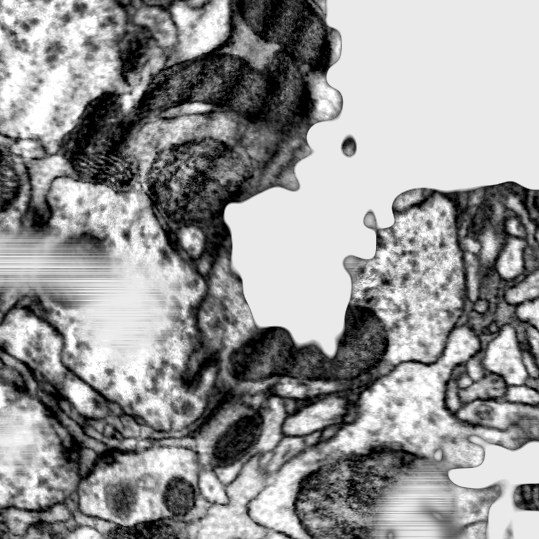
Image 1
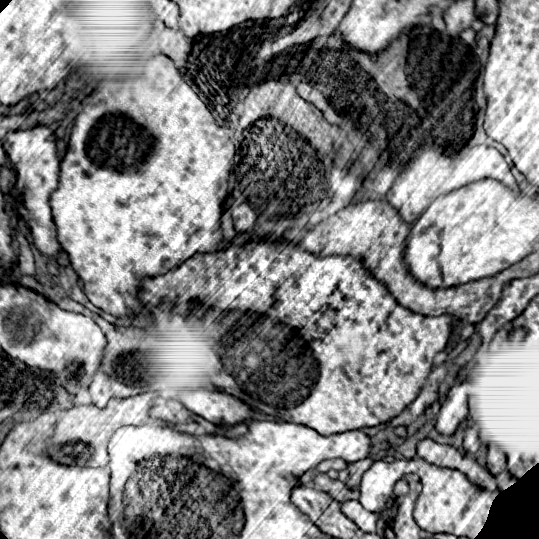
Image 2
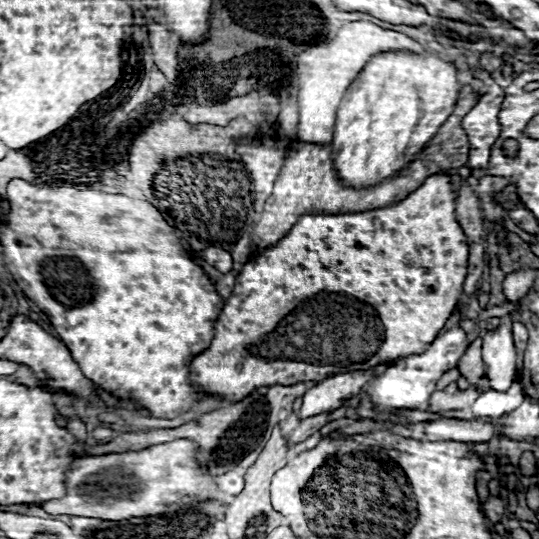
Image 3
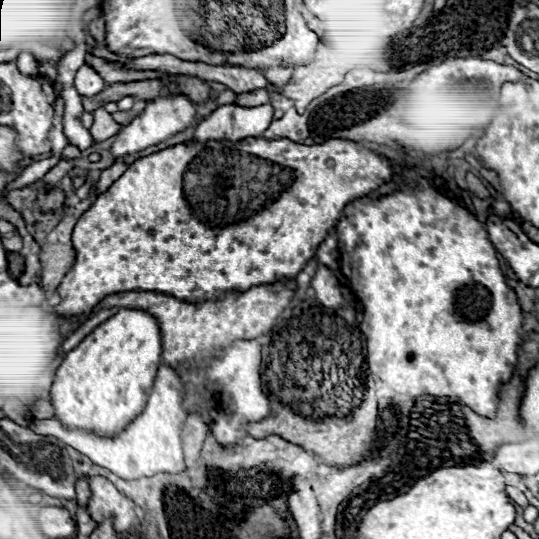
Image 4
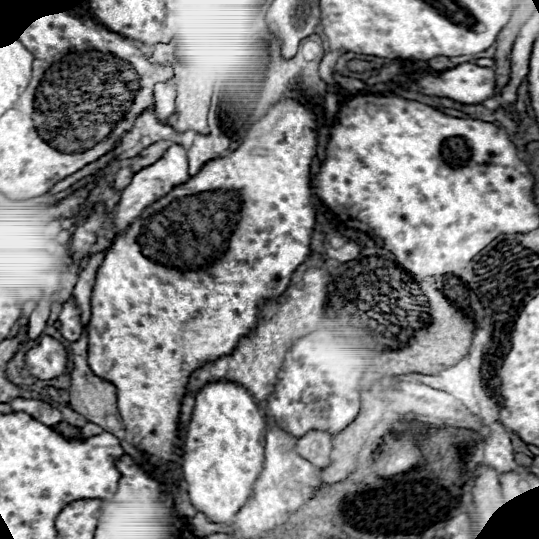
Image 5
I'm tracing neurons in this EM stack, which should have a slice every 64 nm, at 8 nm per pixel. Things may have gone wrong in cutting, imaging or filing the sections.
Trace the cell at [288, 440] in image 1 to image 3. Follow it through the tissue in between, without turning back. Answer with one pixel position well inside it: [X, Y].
[308, 427]

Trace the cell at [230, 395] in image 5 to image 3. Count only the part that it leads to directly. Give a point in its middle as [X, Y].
[400, 100]

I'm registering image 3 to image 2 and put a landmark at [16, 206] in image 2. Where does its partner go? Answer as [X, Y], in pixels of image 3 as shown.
[45, 392]

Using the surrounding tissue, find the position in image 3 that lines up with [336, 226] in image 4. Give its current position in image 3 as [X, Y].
[220, 310]

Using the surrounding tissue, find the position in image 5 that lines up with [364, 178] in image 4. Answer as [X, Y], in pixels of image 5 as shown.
[296, 142]

